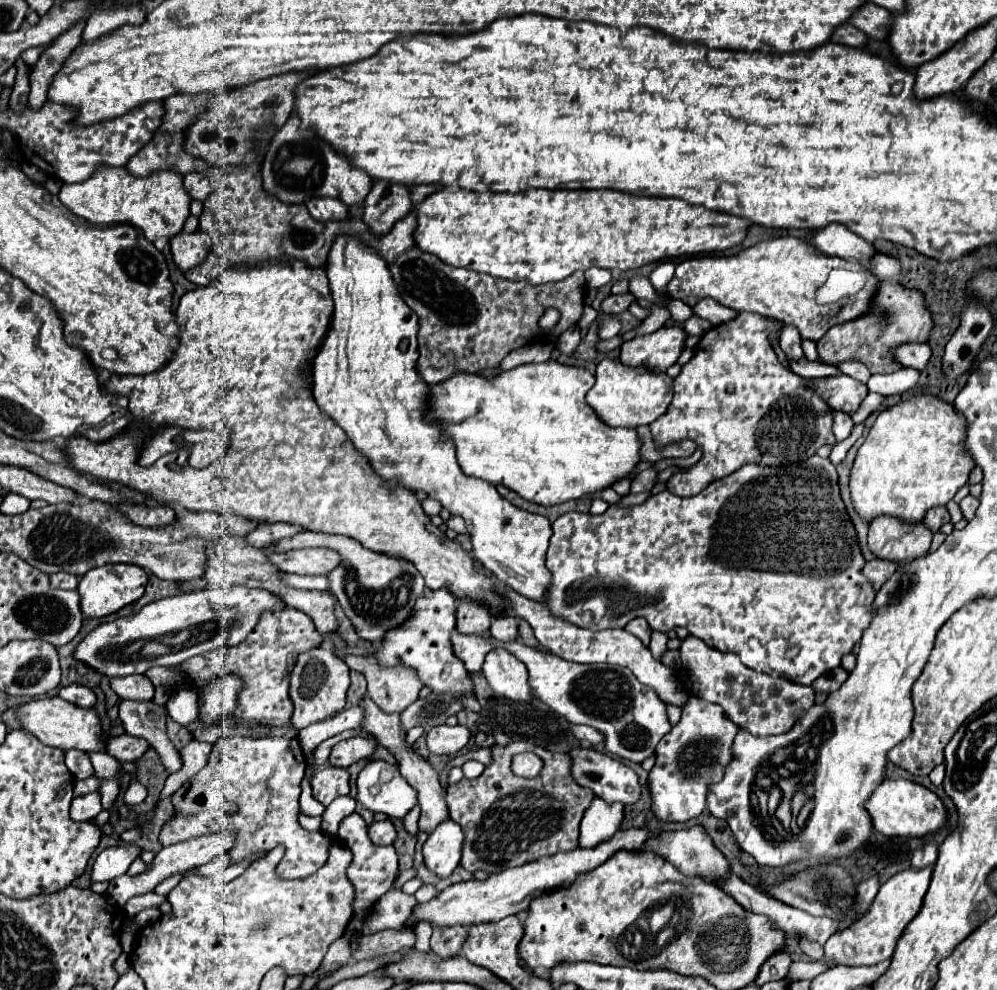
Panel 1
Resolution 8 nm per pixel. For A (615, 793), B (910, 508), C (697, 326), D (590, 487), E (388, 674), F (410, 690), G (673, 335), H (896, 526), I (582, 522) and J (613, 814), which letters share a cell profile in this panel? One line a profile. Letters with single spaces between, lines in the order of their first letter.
A
B
C
D
E F
G
H
I
J

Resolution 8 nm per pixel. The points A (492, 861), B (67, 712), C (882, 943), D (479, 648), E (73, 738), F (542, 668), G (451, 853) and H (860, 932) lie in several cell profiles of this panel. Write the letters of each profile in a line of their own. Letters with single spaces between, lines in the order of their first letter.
A
B E
C H
D F
G

